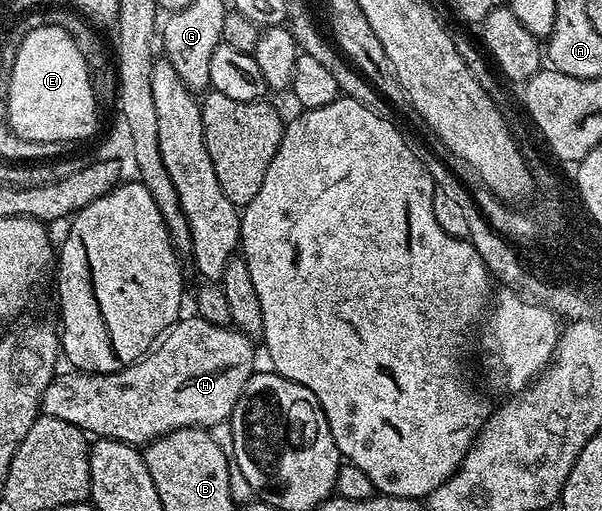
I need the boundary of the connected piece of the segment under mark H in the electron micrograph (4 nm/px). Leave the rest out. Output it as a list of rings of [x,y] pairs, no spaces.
[[[198,317],[180,318],[168,327],[161,342],[136,363],[108,375],[92,375],[89,371],[68,370],[68,375],[56,374],[43,391],[42,414],[69,421],[91,437],[116,439],[132,445],[146,445],[165,433],[186,427],[210,429],[218,422],[230,420],[233,405],[241,397],[241,389],[257,370],[253,339],[234,326],[209,325]]]

